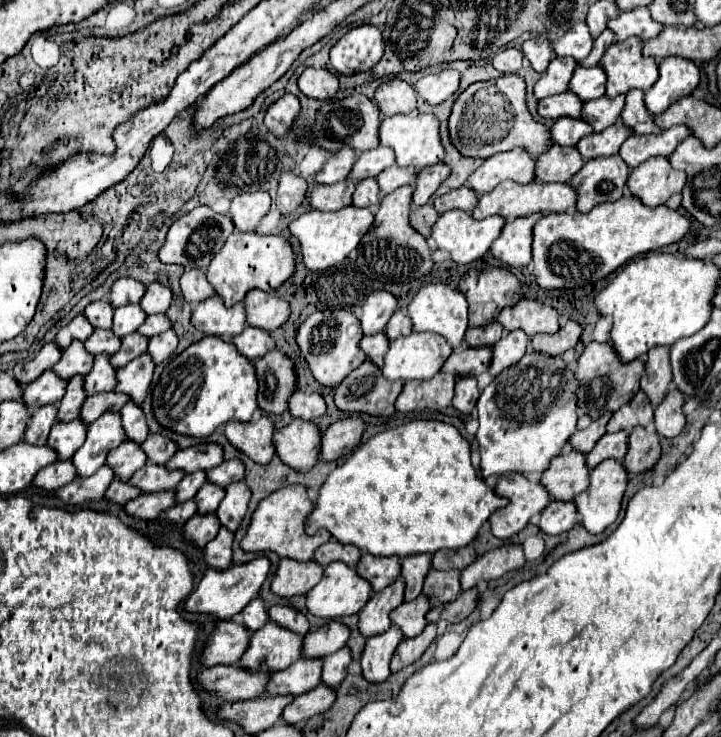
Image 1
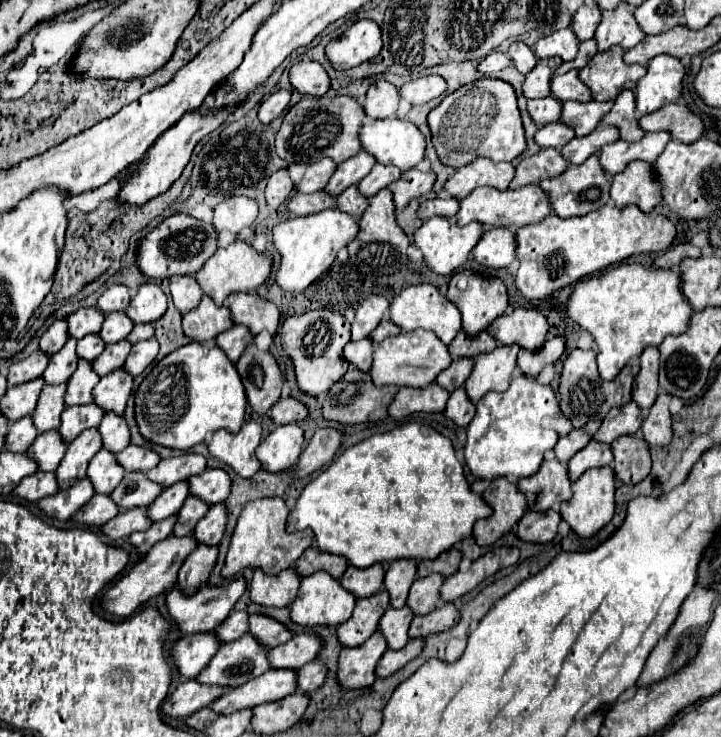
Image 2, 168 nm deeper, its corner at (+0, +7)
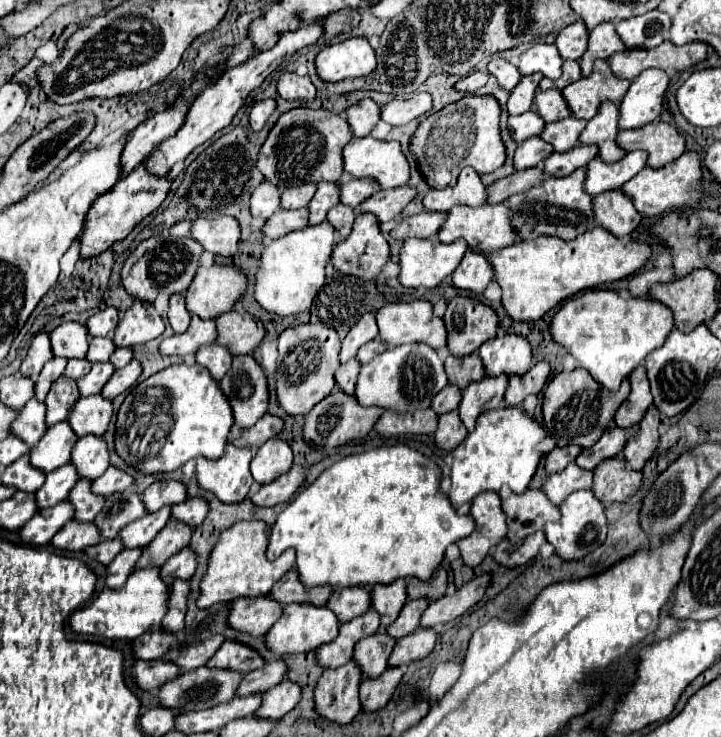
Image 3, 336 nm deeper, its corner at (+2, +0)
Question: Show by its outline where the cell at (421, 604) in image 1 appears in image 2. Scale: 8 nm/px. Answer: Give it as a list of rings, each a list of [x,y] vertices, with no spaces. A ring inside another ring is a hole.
[[[388,609],[382,619],[378,621],[378,631],[384,635],[388,649],[402,649],[408,643],[408,627],[412,621],[412,611],[402,609]]]

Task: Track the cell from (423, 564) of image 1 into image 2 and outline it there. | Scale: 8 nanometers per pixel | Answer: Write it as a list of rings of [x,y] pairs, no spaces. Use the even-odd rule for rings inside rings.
[[[398,559],[388,565],[384,575],[384,587],[390,595],[390,607],[400,609],[406,605],[410,585],[416,579],[416,563],[410,559]]]

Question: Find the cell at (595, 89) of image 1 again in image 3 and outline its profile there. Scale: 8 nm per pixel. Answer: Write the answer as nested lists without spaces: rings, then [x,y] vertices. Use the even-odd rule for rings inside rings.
[[[556,88],[536,90],[534,108],[546,122],[556,122],[556,120],[568,118],[572,114],[572,110],[568,108],[568,102],[562,96],[562,90],[556,90]]]

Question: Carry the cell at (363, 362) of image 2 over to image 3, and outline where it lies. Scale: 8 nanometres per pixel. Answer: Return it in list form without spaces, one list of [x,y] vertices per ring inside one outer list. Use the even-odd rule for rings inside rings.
[[[352,358],[352,360],[344,362],[344,364],[340,364],[338,370],[336,370],[336,382],[338,382],[338,388],[340,388],[340,390],[346,390],[348,394],[354,394],[358,370],[360,370],[358,358]]]

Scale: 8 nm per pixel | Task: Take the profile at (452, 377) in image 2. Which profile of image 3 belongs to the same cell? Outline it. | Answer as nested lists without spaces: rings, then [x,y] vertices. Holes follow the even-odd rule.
[[[448,384],[446,388],[442,388],[442,390],[436,394],[436,398],[432,398],[432,408],[434,408],[438,414],[456,410],[458,404],[460,404],[460,398],[462,398],[462,390],[460,390],[456,384]]]

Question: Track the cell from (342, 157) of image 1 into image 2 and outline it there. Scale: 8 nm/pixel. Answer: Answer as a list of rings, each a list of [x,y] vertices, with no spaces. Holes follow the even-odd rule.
[[[324,157],[312,165],[308,165],[302,181],[296,185],[298,193],[314,193],[314,191],[322,191],[326,187],[326,181],[330,179],[330,173],[336,169],[336,165]]]

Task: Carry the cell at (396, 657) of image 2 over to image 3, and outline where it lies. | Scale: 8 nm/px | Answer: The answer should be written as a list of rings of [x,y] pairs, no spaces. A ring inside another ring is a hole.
[[[388,668],[384,674],[378,678],[364,678],[360,684],[360,700],[362,700],[362,710],[380,710],[386,706],[390,696],[394,694],[396,686],[402,680],[402,668]]]

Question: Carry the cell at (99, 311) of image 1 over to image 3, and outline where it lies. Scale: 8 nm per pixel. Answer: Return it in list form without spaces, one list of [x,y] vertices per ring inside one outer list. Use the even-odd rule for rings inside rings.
[[[64,322],[54,332],[50,332],[54,356],[84,358],[88,352],[88,340],[88,328],[80,322]]]

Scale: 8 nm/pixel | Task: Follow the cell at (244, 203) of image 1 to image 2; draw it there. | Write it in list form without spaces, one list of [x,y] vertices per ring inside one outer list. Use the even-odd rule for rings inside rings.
[[[230,197],[214,207],[214,229],[220,233],[228,229],[238,235],[244,227],[250,227],[258,215],[258,205],[248,197]]]

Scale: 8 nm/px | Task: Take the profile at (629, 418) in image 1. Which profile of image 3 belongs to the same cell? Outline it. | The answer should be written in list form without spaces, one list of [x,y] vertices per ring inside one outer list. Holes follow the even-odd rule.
[[[616,426],[608,432],[604,432],[602,438],[594,446],[590,446],[588,450],[582,450],[582,454],[576,458],[576,464],[592,470],[604,458],[620,454],[624,450],[624,446],[626,446],[626,430]]]

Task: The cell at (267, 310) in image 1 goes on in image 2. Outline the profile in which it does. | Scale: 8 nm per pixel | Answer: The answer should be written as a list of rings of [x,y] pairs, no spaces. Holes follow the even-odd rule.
[[[234,293],[226,299],[226,307],[232,313],[236,325],[244,325],[256,337],[260,331],[270,331],[272,335],[278,329],[280,311],[270,301],[258,297],[256,293]]]

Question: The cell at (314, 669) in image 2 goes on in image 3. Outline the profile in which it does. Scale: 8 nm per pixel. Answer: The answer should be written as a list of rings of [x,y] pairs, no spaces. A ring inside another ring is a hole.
[[[284,680],[278,686],[274,686],[272,690],[264,692],[264,702],[260,706],[260,712],[256,712],[256,716],[282,718],[284,714],[288,714],[290,710],[296,708],[300,698],[302,698],[302,688],[296,682]]]

